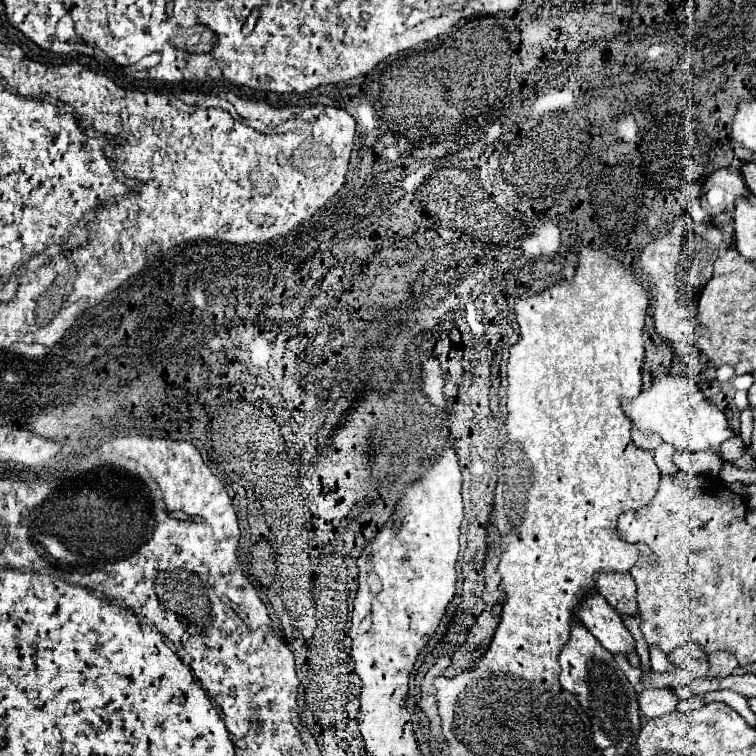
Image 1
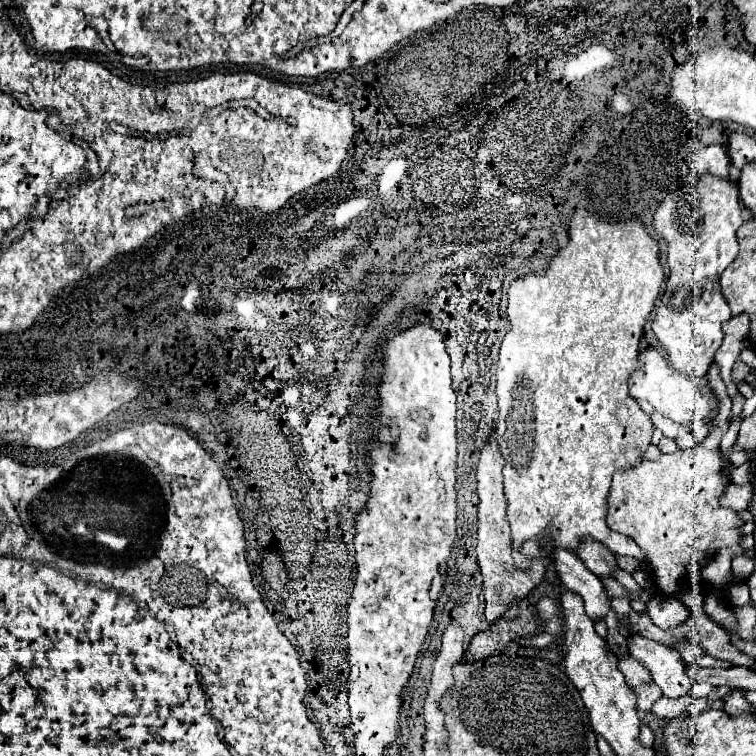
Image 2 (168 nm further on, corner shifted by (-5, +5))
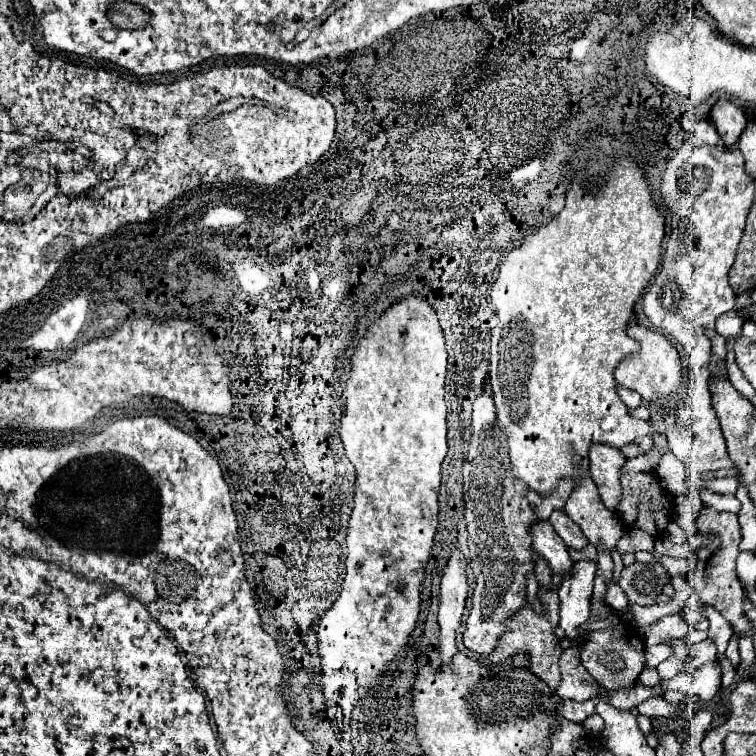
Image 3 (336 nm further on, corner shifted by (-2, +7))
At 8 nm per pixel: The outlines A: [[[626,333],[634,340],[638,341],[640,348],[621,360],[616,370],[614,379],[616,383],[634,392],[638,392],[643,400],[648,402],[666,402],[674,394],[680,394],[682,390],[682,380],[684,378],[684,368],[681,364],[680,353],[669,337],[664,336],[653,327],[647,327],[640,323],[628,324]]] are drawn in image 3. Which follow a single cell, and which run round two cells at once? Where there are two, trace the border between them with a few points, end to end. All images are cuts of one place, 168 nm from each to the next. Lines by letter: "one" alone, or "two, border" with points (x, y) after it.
A: one

